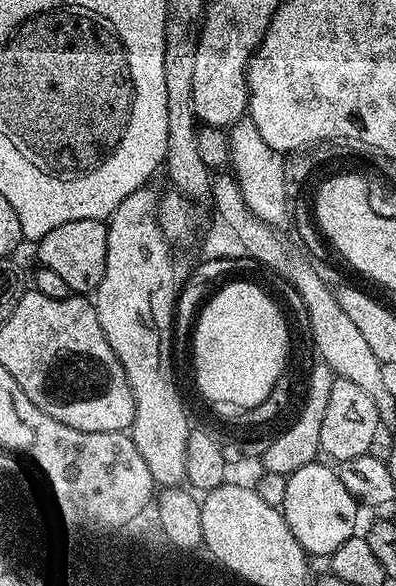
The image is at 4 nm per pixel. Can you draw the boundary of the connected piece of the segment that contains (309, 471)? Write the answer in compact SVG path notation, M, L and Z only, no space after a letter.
M321 463L299 466L299 470L288 476L287 495L283 497L280 507L291 534L295 534L295 542L299 542L301 549L313 558L332 556L339 546L343 546L343 542L347 542L347 538L358 531L357 499L351 490L347 490L347 486L343 486L343 482L339 482L336 471L328 463Z

